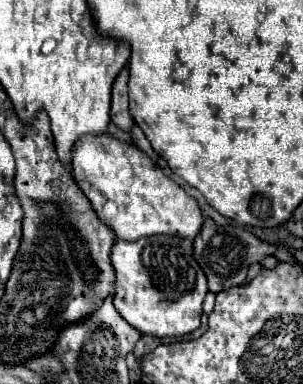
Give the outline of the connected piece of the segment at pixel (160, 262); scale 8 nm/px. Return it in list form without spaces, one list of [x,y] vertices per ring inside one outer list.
[[[160,234],[134,242],[116,240],[110,260],[116,270],[114,306],[138,332],[158,338],[182,337],[200,326],[202,300],[208,286],[202,268],[194,260],[192,240]]]

